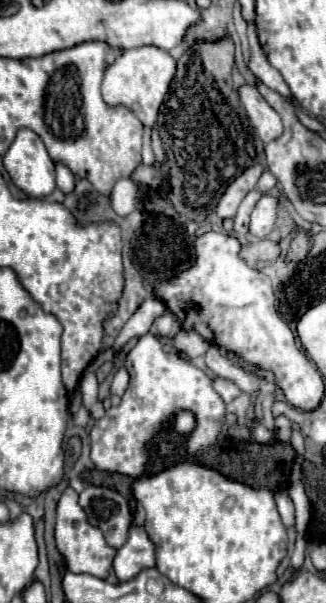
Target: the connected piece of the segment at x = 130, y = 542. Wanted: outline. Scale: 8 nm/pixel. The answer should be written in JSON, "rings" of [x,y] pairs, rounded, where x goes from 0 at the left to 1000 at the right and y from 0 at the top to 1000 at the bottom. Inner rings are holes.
{"rings":[[[408,872],[383,905],[371,905],[347,925],[347,945],[371,965],[390,965],[457,939],[475,939],[475,909],[445,879]]]}

